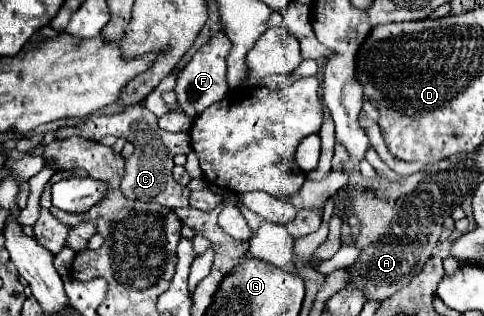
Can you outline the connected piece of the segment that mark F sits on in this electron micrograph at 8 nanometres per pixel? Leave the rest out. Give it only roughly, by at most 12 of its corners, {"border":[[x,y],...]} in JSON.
{"border":[[223,32],[179,72],[173,92],[197,118],[223,100],[231,40]]}

